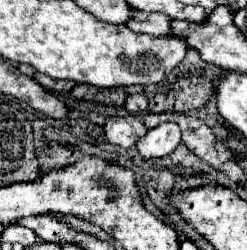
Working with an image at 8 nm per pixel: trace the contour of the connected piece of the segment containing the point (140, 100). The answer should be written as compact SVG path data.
M134 94L134 96L128 96L126 98L126 104L124 108L128 112L144 112L148 108L148 98L144 94Z

